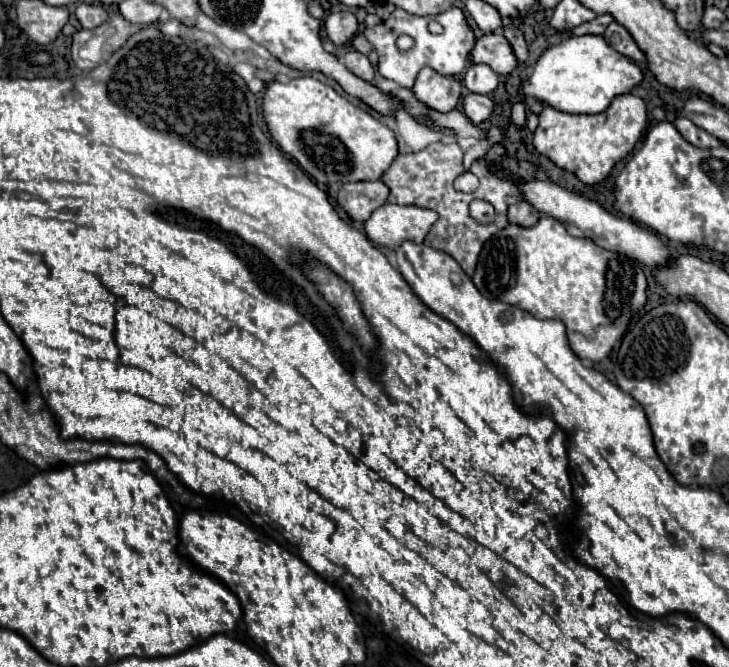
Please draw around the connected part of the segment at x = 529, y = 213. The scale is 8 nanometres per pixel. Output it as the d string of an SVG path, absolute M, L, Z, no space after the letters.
M519 201L509 207L507 217L509 217L509 223L521 225L521 227L533 227L539 221L539 211L531 207L527 201Z

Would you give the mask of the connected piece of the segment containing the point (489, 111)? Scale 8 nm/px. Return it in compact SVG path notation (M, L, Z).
M469 93L463 97L463 113L473 121L473 123L483 123L489 121L493 115L495 103L487 95L477 95Z

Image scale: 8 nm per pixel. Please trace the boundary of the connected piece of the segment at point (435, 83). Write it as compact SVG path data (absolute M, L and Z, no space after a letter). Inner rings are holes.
M423 67L413 85L413 93L417 95L419 101L443 113L459 107L461 89L463 89L461 81L457 81L455 77L443 77L437 71L431 71L431 67Z

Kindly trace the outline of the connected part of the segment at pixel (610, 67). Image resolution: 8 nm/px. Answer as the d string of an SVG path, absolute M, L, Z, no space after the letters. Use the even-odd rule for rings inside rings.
M581 35L545 49L533 75L521 85L521 93L565 113L603 113L617 95L629 93L641 81L643 73L637 63L619 55L603 35Z

